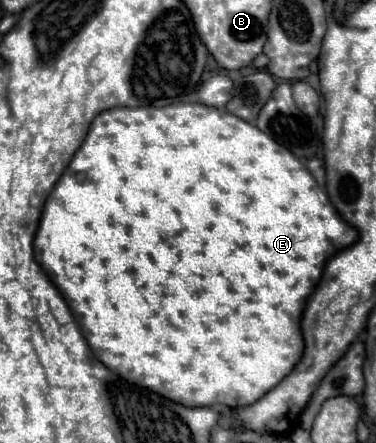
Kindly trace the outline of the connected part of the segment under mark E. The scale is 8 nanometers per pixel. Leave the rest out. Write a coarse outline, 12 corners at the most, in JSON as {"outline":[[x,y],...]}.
{"outline":[[202,103],[112,107],[34,257],[186,407],[294,369],[310,171]]}

